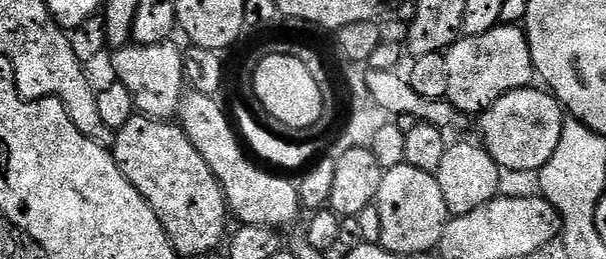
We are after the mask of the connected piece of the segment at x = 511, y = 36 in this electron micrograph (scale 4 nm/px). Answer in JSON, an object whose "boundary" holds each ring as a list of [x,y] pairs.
{"boundary":[[[500,26],[485,34],[464,35],[445,55],[449,62],[447,100],[458,112],[471,118],[489,110],[497,98],[505,98],[513,90],[532,87],[534,80],[531,79],[537,76],[526,31],[519,26]]]}

